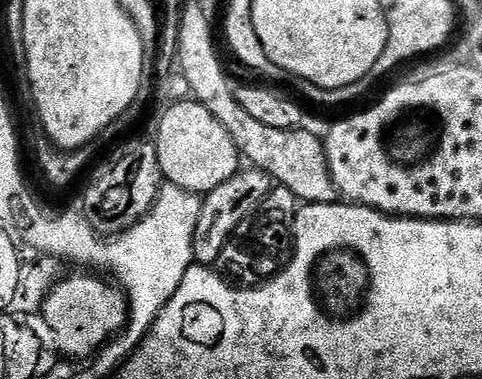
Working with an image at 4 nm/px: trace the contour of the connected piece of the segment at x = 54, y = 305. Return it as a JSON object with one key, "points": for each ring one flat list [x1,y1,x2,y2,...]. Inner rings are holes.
{"points":[[72,279,68,287,60,287,52,299,48,299,48,323,56,327,56,339,64,351,92,351,96,343,107,343,120,334,120,319,124,319,124,303,112,287,96,283,96,279]]}

